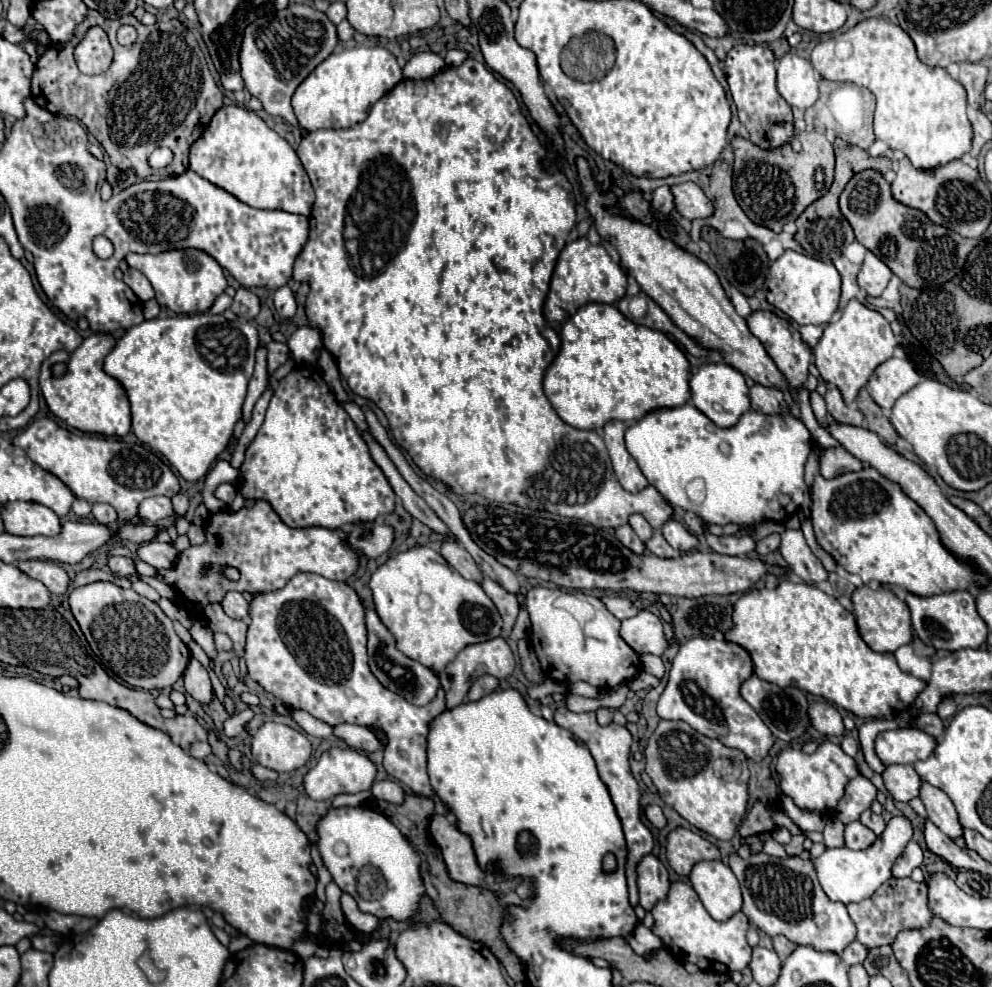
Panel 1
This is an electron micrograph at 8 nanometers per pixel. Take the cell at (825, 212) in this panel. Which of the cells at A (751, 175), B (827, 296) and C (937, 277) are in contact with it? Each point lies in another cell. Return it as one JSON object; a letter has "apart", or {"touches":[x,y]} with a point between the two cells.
{"A":{"touches":[816,200]},"B":{"touches":[820,259]},"C":{"touches":[840,208]}}

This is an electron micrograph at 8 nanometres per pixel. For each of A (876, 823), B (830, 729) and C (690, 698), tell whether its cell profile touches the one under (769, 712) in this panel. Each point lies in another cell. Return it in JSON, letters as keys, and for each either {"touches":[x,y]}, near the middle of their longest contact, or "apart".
{"A":"apart","B":{"touches":[807,714]},"C":{"touches":[754,709]}}

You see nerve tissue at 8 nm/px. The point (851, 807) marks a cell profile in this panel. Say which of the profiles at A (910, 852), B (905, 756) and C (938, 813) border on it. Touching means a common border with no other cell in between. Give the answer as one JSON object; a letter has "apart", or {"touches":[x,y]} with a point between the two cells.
{"A":"apart","B":"apart","C":"apart"}

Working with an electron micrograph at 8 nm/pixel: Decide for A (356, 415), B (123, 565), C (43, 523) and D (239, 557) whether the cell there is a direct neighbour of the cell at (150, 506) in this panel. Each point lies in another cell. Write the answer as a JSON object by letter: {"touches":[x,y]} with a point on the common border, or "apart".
{"A":"apart","B":"apart","C":"apart","D":"apart"}

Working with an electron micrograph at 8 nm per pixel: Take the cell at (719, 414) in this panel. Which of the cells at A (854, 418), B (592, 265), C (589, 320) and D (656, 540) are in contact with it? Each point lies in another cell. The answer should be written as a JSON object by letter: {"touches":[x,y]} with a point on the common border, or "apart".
{"A":"apart","B":"apart","C":{"touches":[689,388]},"D":"apart"}

